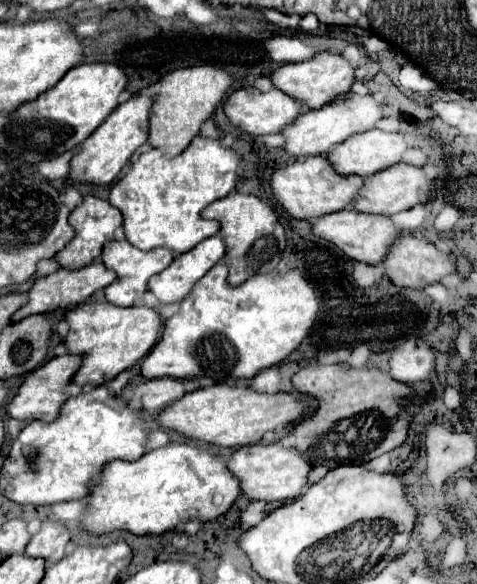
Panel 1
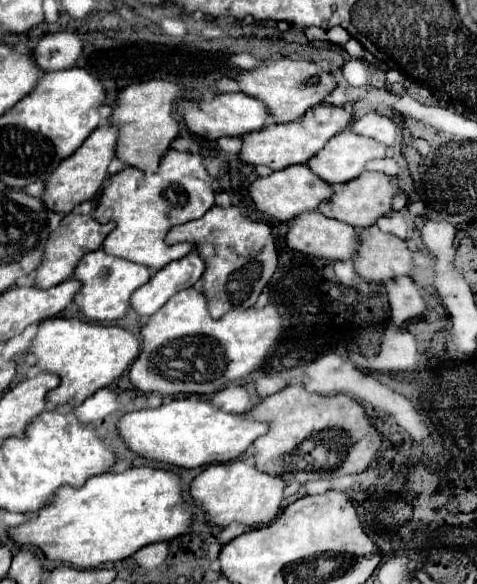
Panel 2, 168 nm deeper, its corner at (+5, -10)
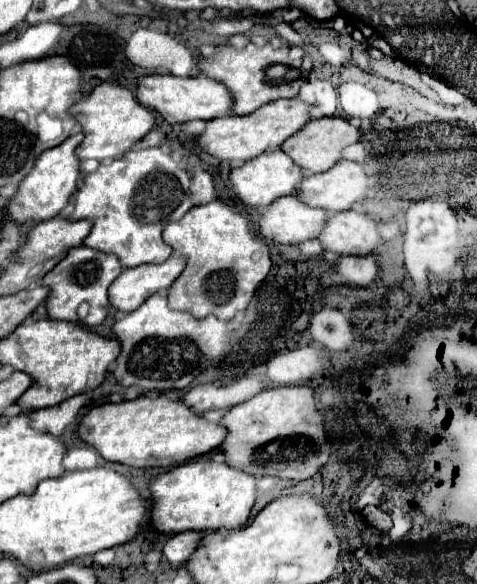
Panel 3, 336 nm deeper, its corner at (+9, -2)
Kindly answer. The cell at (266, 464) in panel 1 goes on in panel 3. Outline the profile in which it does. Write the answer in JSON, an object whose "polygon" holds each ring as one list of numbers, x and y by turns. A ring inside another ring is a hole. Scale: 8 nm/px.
{"polygon":[[193,460,193,462,187,462,187,464,179,464,175,466,173,470,169,472,163,472,163,474,157,474,149,480,149,488,151,488,151,496,153,496,153,504,151,504,151,520,149,520,149,526,155,534,179,534,179,532,187,532,187,530,197,530,197,532,207,532,209,528,211,530,219,530,219,528,239,528,247,522,249,518,249,512,251,512,251,506,255,504,255,478,249,476,249,474,243,474,239,470,233,470,229,468,227,464,223,462,217,462,217,460]]}

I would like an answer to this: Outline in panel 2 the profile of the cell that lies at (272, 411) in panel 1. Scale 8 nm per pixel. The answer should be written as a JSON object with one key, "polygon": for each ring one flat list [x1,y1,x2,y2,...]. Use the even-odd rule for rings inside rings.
{"polygon":[[175,398,155,410,151,408,125,414,117,428,133,452,159,462,195,468,211,462,229,462,239,458,259,436,269,430,269,424,257,422,249,414,239,416,223,412,205,398]]}

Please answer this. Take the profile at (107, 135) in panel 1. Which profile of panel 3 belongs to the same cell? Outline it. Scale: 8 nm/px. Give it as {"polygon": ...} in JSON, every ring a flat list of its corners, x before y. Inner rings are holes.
{"polygon":[[81,132,75,136,69,136,65,142,61,142,61,146,49,148,45,150,45,154,41,154,33,166,33,170,23,178,21,186,17,188,17,192,13,194,13,198,9,200,7,208,9,210,9,218,13,218,13,222,41,222,41,220,49,220,53,216,57,216,69,202,69,198,75,194,77,190,77,180,79,180,79,158,75,156,75,148,81,142]]}

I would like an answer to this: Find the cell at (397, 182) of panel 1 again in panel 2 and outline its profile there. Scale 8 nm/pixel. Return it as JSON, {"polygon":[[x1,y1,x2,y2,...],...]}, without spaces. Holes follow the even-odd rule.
{"polygon":[[367,172,367,174,361,174,361,176,353,178,353,182,347,182,345,186,341,186,341,190,337,190,329,202,323,202,319,206,319,212,323,212,329,218,347,222,355,228,369,228,381,216,385,216,387,212,393,210,393,198,399,196,399,194,401,194,399,186,387,174]]}

